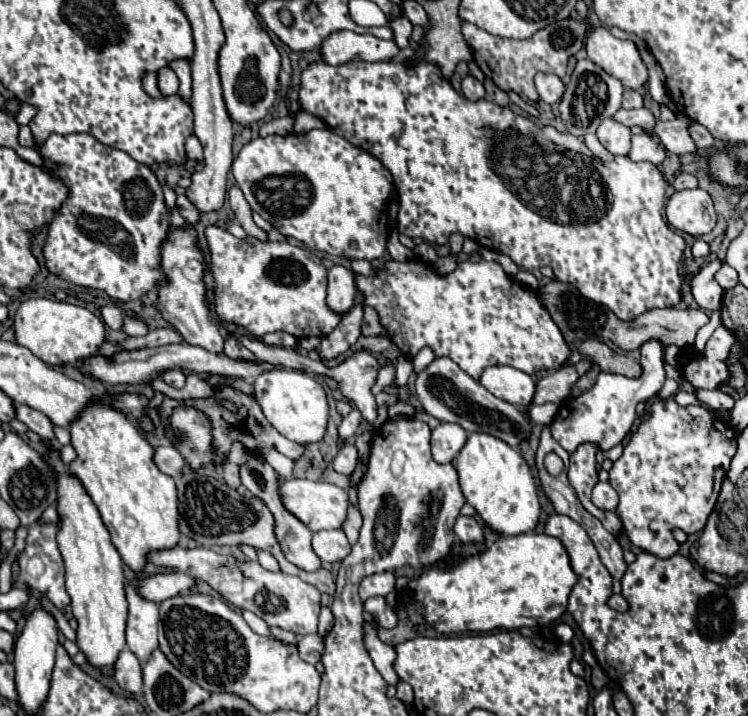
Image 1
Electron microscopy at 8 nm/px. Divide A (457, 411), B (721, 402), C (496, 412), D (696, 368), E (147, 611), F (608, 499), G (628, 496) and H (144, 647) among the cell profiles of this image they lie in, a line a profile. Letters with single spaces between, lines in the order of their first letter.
A C
B
D
E H
F
G

